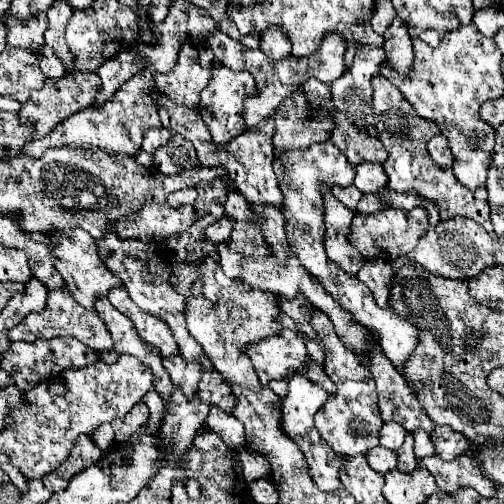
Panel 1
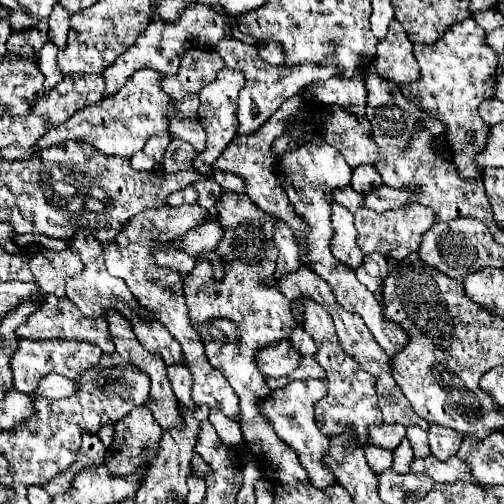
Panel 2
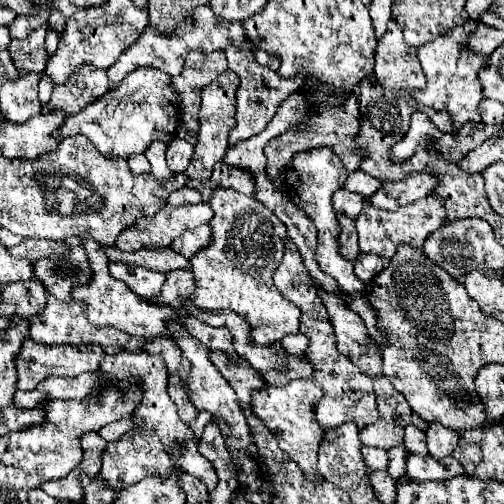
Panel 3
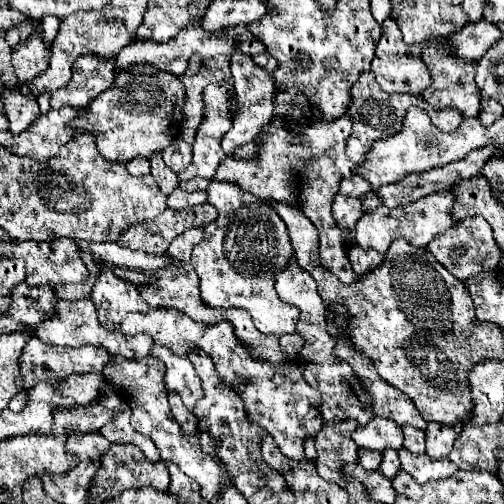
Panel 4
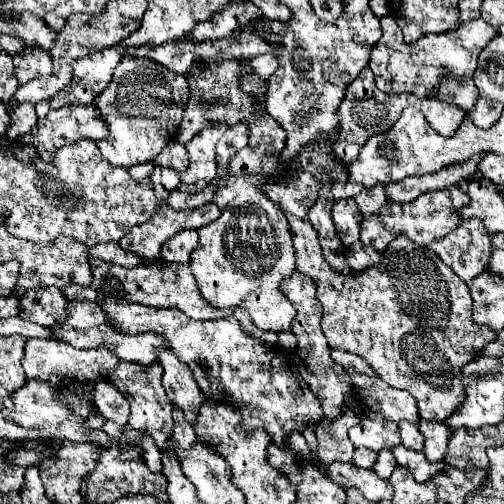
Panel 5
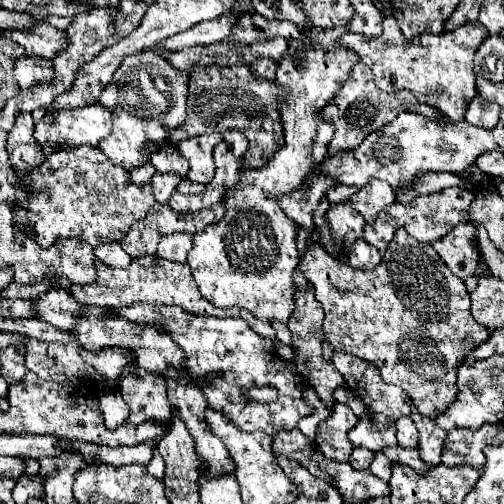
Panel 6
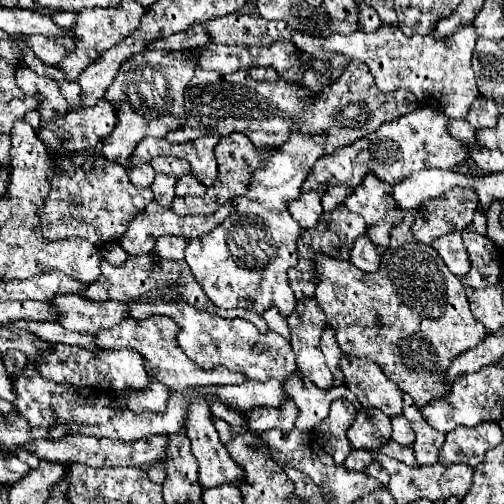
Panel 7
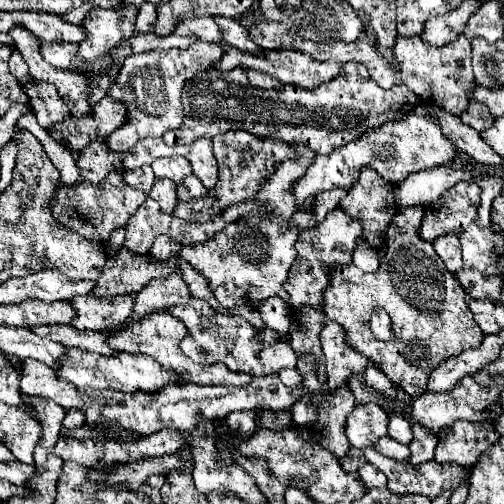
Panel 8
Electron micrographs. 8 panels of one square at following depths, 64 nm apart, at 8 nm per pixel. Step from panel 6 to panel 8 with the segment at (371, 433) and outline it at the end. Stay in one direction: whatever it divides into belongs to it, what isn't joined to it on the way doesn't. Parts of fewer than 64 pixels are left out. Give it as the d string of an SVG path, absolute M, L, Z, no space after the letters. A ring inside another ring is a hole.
M356 404L346 420L346 436L350 446L366 448L388 434L388 414L378 404Z

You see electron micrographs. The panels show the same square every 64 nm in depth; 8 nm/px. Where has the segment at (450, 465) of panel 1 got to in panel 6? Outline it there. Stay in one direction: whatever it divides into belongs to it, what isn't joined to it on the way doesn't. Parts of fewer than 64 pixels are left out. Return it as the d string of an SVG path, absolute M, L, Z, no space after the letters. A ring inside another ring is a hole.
M392 446L392 448L382 448L384 456L388 456L392 462L400 462L400 464L406 464L410 468L414 468L416 472L424 472L432 466L424 464L418 456L418 450L412 450L412 448L402 448L402 446Z

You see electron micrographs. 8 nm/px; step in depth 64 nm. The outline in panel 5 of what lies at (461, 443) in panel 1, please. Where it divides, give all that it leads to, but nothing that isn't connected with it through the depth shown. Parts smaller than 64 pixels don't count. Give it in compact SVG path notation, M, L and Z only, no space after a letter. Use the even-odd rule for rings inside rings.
M420 420L418 422L420 432L424 434L424 456L428 462L442 462L446 454L446 444L450 440L450 428L446 428L442 422L430 422L430 420Z

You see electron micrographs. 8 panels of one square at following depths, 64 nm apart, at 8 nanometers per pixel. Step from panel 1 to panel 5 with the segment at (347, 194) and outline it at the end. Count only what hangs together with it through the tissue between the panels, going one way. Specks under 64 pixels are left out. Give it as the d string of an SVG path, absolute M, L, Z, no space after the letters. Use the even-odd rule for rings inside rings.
M354 198L338 200L332 206L332 220L336 226L336 234L344 246L352 246L360 236L360 210L356 208Z

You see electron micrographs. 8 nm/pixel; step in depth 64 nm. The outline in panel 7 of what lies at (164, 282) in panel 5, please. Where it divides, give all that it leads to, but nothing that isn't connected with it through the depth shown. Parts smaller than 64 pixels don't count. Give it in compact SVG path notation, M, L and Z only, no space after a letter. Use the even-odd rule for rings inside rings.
M148 254L148 256L128 256L124 264L120 266L112 266L108 262L102 262L100 264L100 278L96 282L92 282L84 292L82 296L88 296L88 300L138 300L140 296L148 294L150 290L158 288L158 286L166 286L166 284L176 284L178 286L178 300L186 300L188 304L194 304L198 308L204 308L212 314L218 314L222 318L244 318L248 322L252 322L260 332L268 332L268 326L266 322L262 320L262 316L258 312L252 312L252 308L234 308L234 310L222 310L222 308L216 308L216 304L212 304L206 296L206 292L200 288L200 284L196 284L196 278L192 276L190 268L186 266L184 260L160 260L158 256L154 254Z

